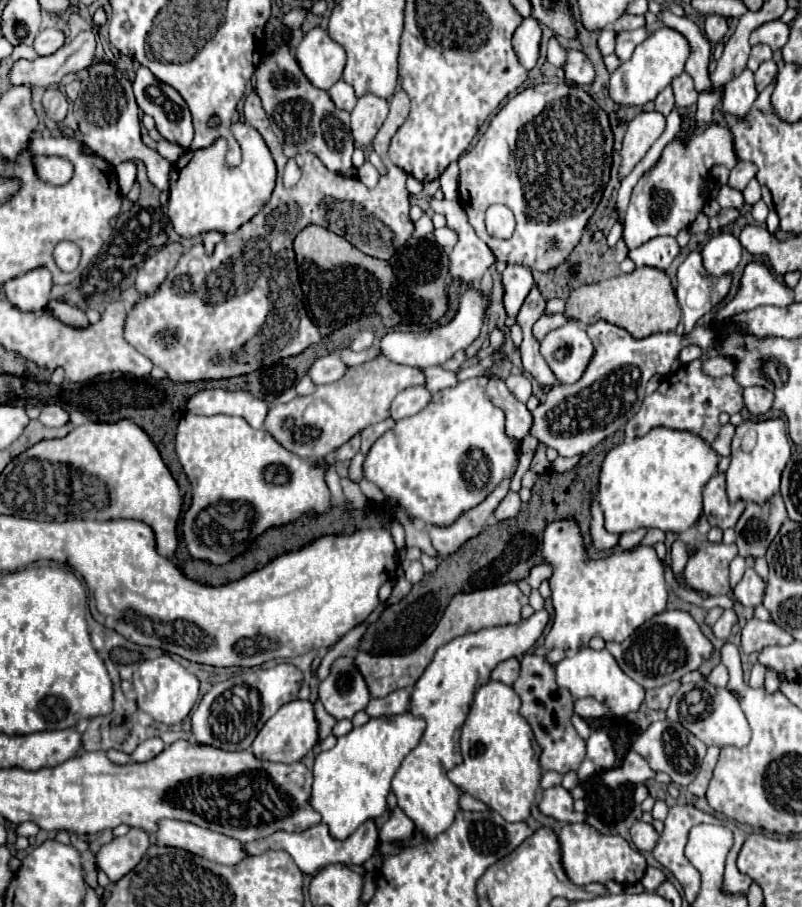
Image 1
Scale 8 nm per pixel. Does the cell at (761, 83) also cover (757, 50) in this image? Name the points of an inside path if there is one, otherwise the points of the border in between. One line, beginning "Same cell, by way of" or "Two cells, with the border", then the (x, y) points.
Two cells, with the border (754, 72), (758, 70), (758, 67), (760, 67), (760, 65), (764, 61), (774, 59)

